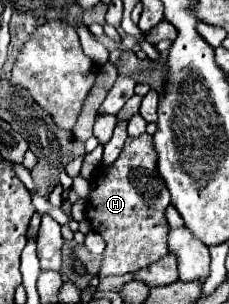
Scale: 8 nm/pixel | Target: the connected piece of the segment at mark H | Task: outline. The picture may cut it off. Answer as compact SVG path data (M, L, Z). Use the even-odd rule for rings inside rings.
M144 133L138 139L126 139L126 147L122 155L114 161L110 169L98 169L92 183L90 183L90 195L86 203L86 217L94 231L98 231L106 241L104 251L104 263L102 263L102 277L108 275L124 275L134 273L164 255L168 255L166 249L166 237L168 237L168 223L164 219L164 209L170 205L170 193L166 193L166 185L162 185L162 177L154 173L154 149L150 145L150 135Z

